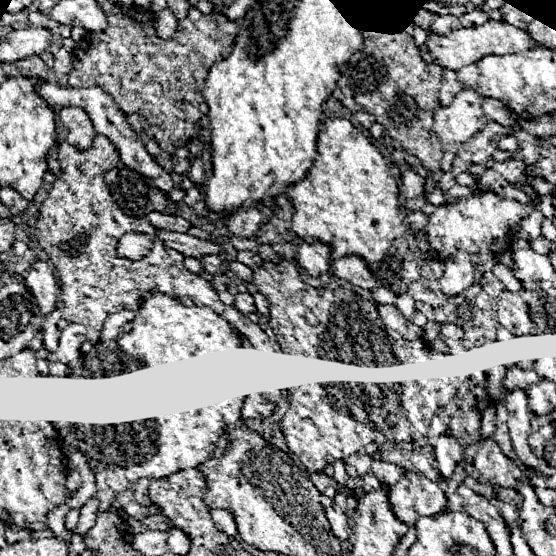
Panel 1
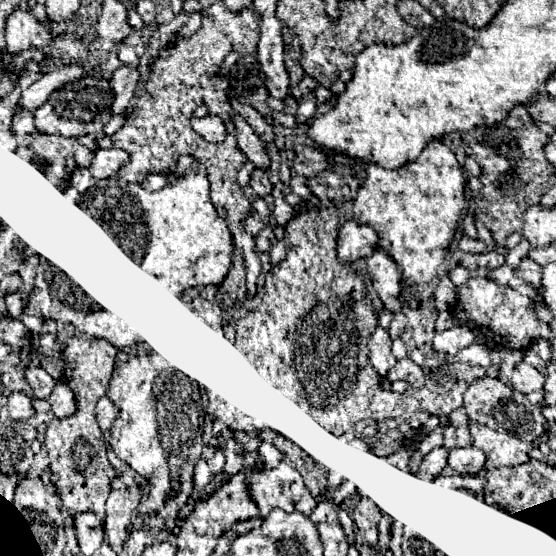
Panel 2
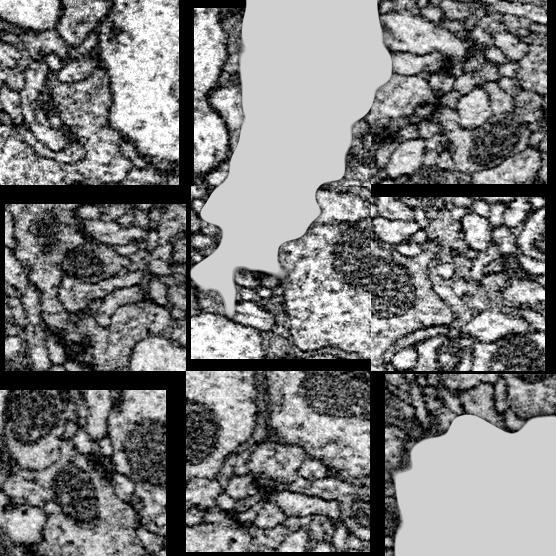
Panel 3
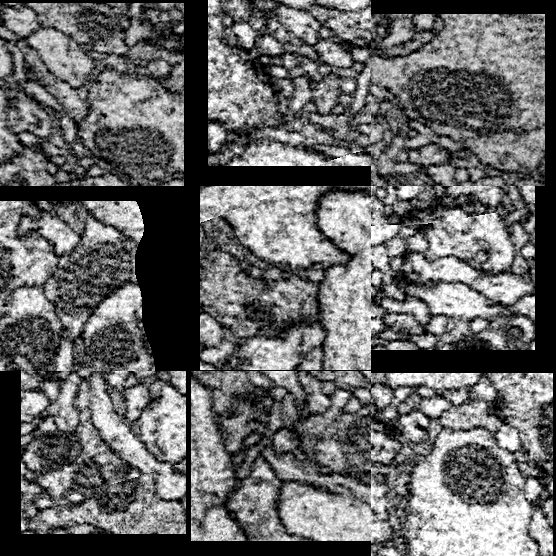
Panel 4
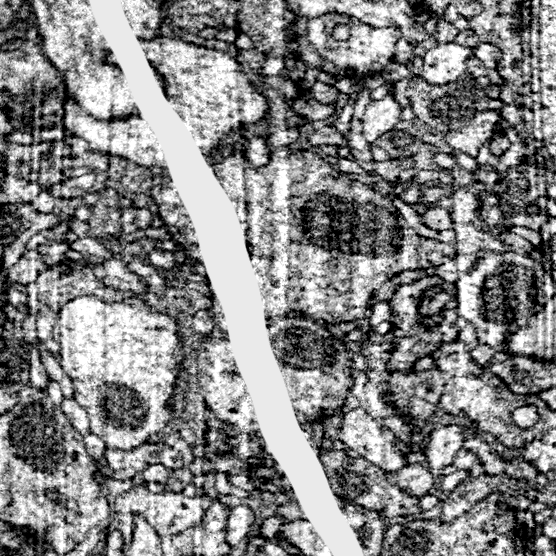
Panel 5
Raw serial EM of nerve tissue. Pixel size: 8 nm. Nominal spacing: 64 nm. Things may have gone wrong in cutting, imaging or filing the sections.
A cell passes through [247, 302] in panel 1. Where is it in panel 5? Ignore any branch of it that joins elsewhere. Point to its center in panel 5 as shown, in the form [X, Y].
[165, 259]

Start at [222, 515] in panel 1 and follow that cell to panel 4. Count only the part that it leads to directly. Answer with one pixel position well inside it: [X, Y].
[159, 68]

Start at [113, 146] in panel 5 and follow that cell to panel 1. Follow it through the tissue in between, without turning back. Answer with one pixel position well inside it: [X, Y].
[349, 200]

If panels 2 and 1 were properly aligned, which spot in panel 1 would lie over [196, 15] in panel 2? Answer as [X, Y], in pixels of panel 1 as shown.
[53, 168]

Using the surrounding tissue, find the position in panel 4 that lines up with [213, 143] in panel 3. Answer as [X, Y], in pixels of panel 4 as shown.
[324, 209]

